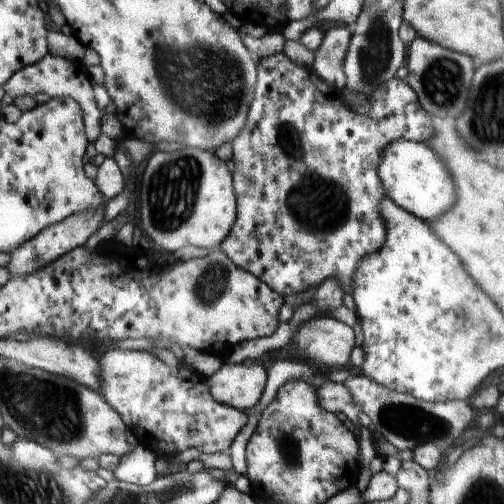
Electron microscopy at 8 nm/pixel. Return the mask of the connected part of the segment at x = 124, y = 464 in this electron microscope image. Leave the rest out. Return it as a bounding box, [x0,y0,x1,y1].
[113,444,159,486]

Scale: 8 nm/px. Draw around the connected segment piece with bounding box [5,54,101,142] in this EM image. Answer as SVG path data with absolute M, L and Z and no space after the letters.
M45 56L45 60L41 60L41 64L33 64L29 68L23 68L21 72L17 72L13 76L13 80L9 80L9 84L5 84L5 92L15 100L17 96L33 96L35 94L49 94L49 98L71 98L81 106L81 112L85 112L85 132L89 136L89 140L93 142L99 136L99 116L101 112L97 110L93 96L91 96L91 82L85 74L85 70L81 70L81 66L77 62L71 62L67 58L59 58L59 56Z

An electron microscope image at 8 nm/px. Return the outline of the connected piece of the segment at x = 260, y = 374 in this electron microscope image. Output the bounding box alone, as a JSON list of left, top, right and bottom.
[207,364,265,410]

